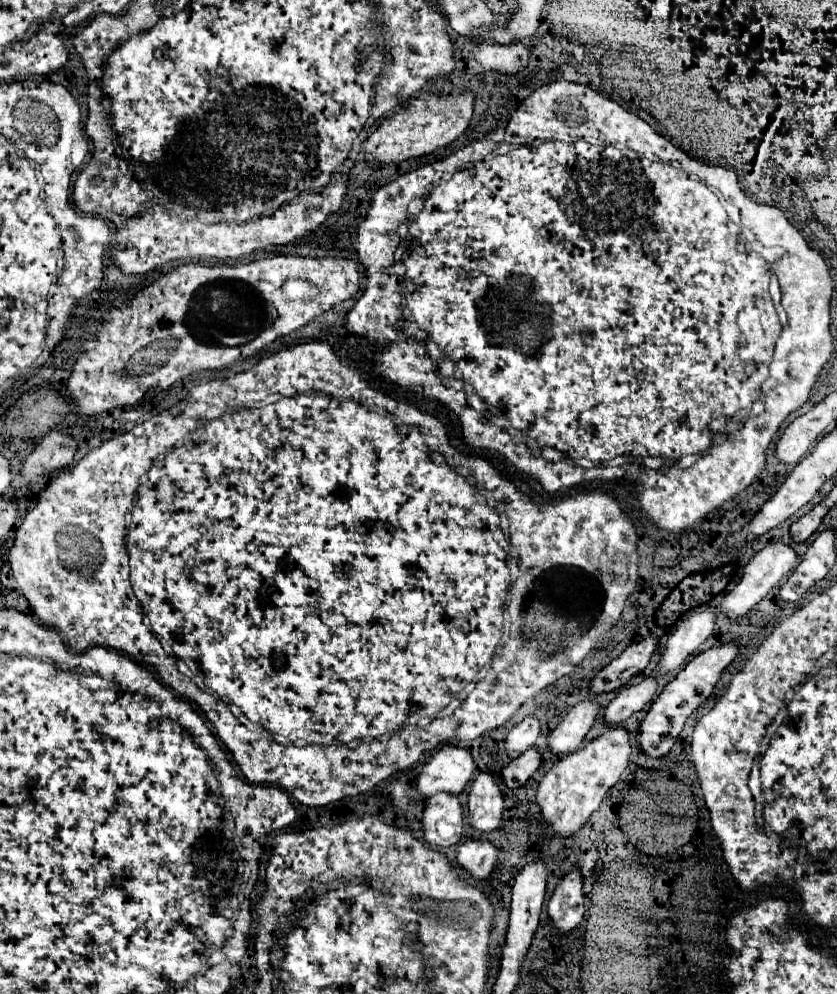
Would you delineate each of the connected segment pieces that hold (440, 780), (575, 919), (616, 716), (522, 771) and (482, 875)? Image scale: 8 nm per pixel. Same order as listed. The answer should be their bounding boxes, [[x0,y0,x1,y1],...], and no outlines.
[[418,746,474,798],[548,866,584,934],[604,678,656,726],[500,748,540,788],[456,840,498,880]]

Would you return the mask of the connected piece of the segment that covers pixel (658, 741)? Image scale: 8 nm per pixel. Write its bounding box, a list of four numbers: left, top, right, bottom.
[636,642,738,758]

